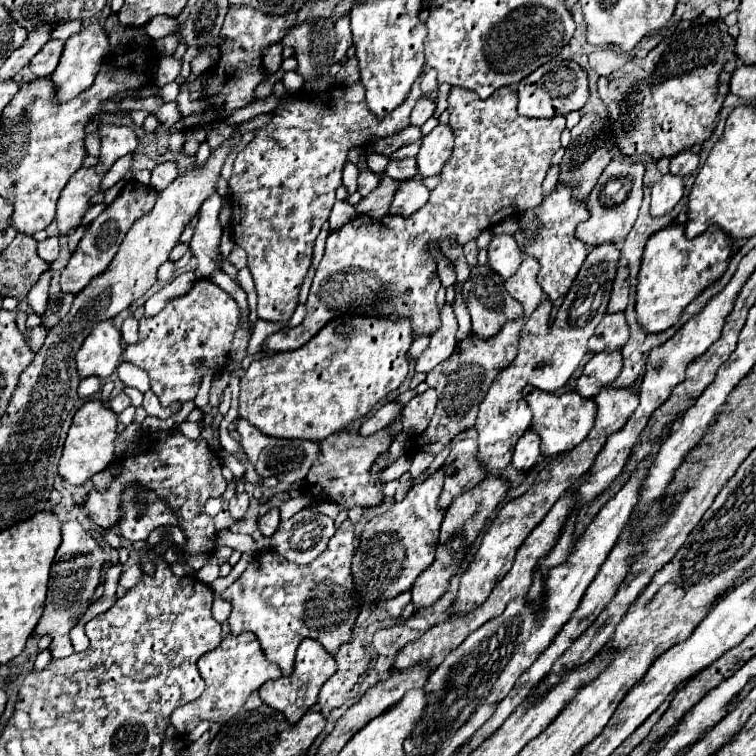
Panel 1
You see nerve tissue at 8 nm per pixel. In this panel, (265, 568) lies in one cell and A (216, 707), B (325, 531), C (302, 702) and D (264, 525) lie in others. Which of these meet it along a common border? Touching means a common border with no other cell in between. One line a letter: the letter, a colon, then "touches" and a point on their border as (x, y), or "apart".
A: touches (261, 648)
B: touches (308, 562)
C: touches (297, 649)
D: apart

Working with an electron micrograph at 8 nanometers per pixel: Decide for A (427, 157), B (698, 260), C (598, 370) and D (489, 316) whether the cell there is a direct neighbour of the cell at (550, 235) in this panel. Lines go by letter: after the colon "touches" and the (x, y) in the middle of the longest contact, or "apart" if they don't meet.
A: apart
B: apart
C: apart
D: apart

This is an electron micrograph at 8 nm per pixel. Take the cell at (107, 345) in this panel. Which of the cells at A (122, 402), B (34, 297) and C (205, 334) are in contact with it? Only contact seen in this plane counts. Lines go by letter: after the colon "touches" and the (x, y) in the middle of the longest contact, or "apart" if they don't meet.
A: apart
B: apart
C: touches (121, 353)

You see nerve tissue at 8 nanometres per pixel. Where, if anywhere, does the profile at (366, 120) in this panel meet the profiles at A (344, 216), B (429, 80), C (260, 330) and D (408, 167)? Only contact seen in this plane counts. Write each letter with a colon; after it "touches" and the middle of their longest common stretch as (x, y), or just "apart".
A: touches (331, 209)
B: touches (420, 88)
C: touches (269, 320)
D: apart

